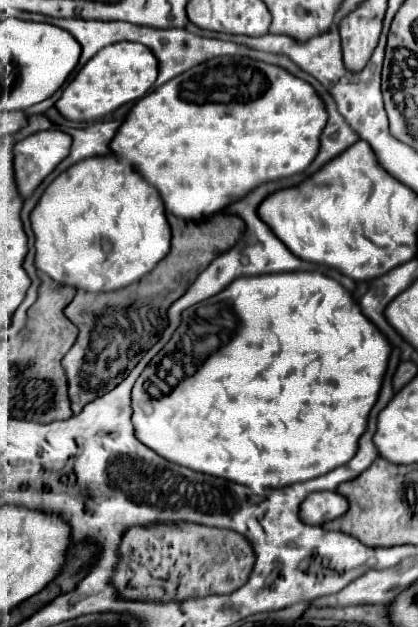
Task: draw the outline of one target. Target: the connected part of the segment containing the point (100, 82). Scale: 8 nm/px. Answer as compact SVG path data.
M113 43L107 49L101 49L65 87L61 99L57 101L57 109L63 117L71 121L91 121L99 119L121 105L141 99L155 83L159 73L157 57L153 51L141 43Z

